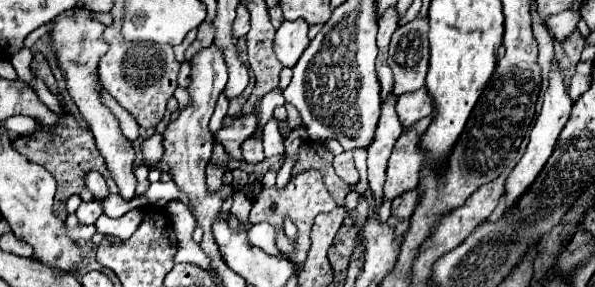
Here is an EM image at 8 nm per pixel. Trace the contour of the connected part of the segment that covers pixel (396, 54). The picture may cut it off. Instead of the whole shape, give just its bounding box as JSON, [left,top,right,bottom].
[387,17,429,97]

